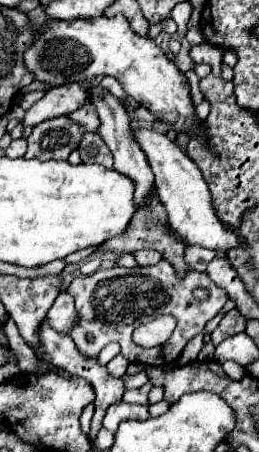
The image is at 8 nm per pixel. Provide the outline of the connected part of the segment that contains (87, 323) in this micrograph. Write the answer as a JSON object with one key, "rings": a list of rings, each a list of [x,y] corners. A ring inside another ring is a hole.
{"rings":[[[158,262],[146,268],[114,266],[108,270],[98,270],[90,276],[78,276],[68,286],[68,292],[74,296],[74,304],[78,310],[78,322],[72,326],[70,336],[80,354],[84,354],[86,358],[98,358],[100,350],[106,344],[118,342],[122,348],[120,354],[130,362],[140,362],[144,366],[172,364],[180,356],[186,342],[200,334],[206,322],[212,320],[228,302],[228,294],[208,278],[206,272],[196,270],[190,270],[186,278],[178,278],[178,272],[174,270],[174,266],[168,266],[168,262]],[[198,287],[209,291],[206,300],[196,300],[192,296],[192,290]],[[162,314],[172,314],[178,322],[170,340],[156,348],[142,348],[134,344],[132,332],[140,324],[150,322]]]}

